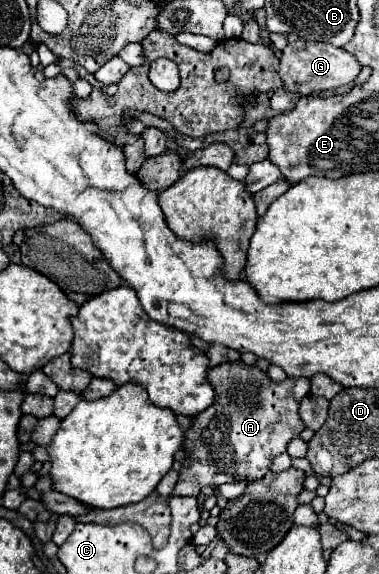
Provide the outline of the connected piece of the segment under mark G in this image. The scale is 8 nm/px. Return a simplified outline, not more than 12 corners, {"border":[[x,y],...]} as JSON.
{"border":[[299,40],[279,58],[283,88],[313,94],[353,84],[343,48]]}

